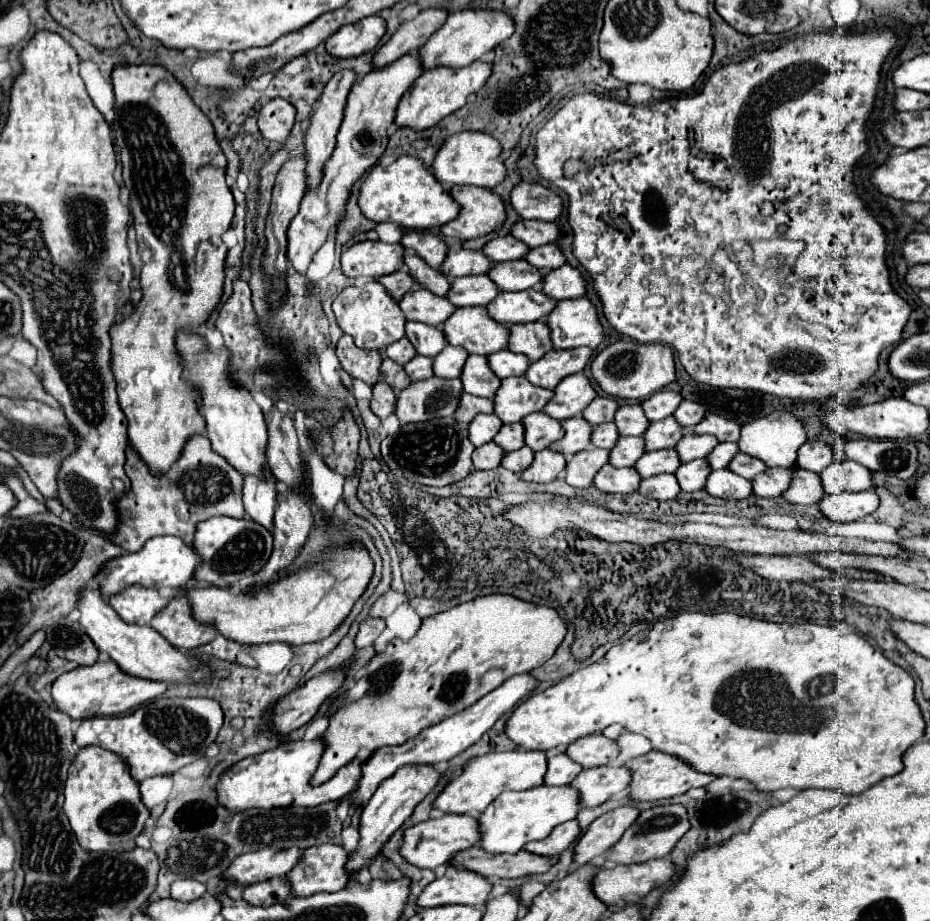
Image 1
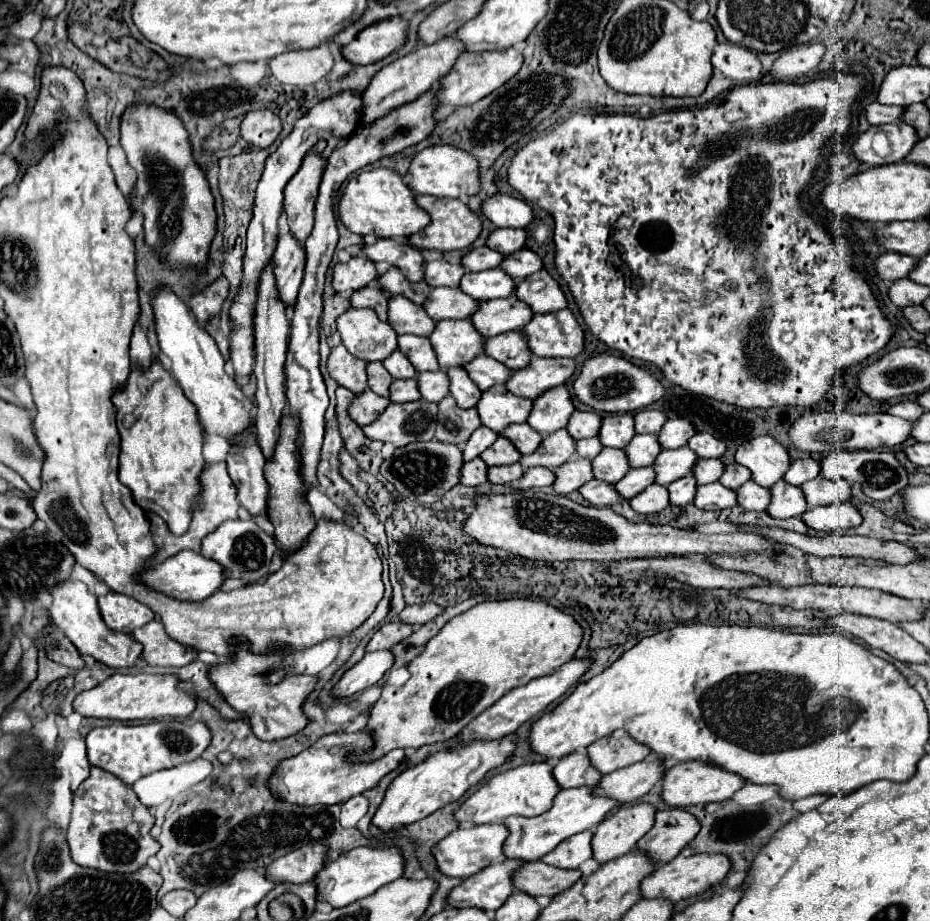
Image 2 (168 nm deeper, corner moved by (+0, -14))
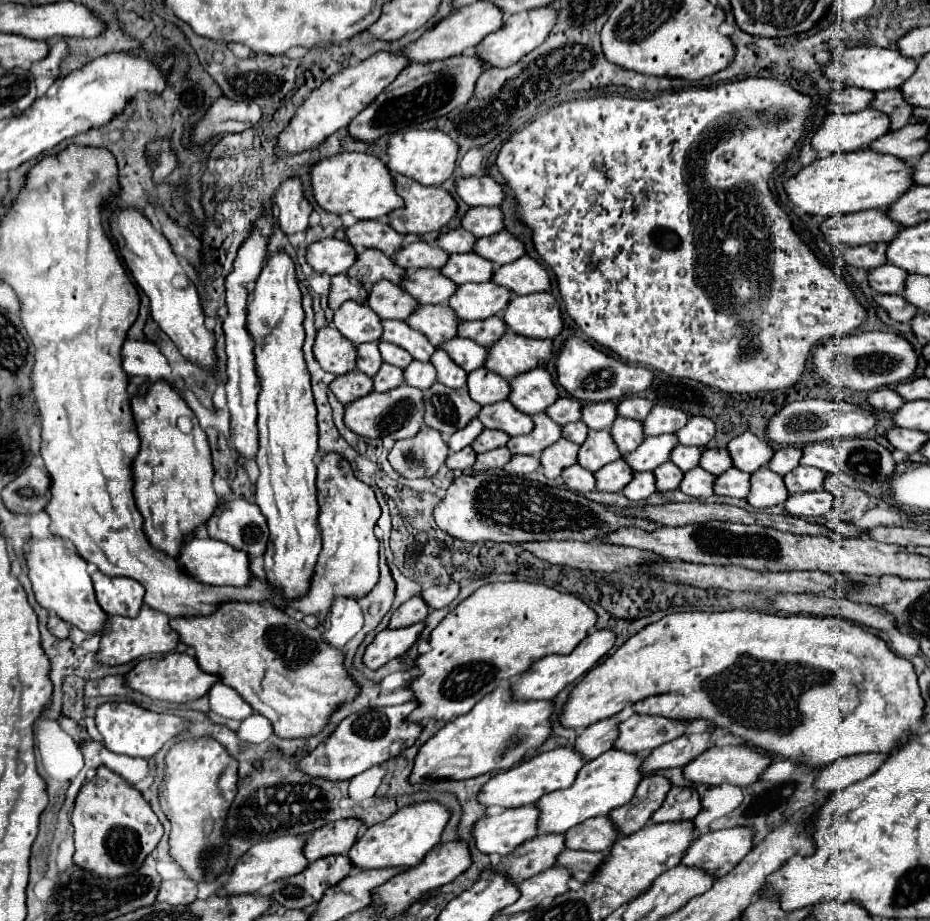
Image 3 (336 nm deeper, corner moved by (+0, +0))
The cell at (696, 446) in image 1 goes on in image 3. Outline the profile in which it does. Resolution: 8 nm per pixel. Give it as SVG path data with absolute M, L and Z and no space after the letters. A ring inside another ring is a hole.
M661 434L661 436L645 438L645 442L633 454L623 456L623 460L629 460L629 466L637 472L655 470L661 464L671 460L671 452L677 444L679 442L675 434Z

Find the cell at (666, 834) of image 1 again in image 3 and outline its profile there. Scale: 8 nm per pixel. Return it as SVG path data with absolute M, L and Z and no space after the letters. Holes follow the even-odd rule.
M671 788L661 808L651 816L651 822L683 822L693 820L701 810L699 796L693 788Z

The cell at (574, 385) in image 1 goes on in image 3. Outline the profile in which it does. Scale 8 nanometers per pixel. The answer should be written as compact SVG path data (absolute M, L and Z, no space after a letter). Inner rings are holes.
M545 368L519 374L511 382L511 404L529 416L545 412L557 398L559 390Z

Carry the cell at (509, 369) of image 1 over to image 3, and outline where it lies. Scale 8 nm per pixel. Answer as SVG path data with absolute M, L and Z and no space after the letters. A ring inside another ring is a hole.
M455 338L453 342L445 342L443 348L467 372L483 368L485 366L485 358L489 354L487 348L479 346L473 340L467 340L467 338Z

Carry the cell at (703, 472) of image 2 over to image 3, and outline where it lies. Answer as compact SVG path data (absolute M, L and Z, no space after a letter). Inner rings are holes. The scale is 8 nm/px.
M679 444L679 446L673 450L673 454L671 454L671 462L677 464L683 472L689 472L689 470L693 470L693 468L699 466L701 454L703 454L703 448L697 448L697 446L689 448L689 446L681 446L681 444Z

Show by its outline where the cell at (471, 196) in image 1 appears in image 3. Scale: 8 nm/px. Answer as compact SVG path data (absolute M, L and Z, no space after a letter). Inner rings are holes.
M395 176L395 190L405 200L405 208L389 214L389 224L401 234L427 234L433 230L441 230L457 214L459 206L455 202L455 198L441 186L437 186L437 188L421 186L419 182L413 182L411 178Z

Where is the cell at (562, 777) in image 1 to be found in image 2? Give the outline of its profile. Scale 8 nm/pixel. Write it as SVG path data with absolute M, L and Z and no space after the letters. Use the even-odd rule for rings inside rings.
M583 750L563 756L553 772L561 788L577 788L585 784L595 786L601 780L599 770L591 766L591 760Z

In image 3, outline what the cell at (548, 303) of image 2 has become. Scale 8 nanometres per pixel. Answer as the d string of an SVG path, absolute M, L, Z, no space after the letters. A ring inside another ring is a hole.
M531 256L505 264L493 272L493 282L509 288L513 294L533 294L551 290L551 278L547 270Z

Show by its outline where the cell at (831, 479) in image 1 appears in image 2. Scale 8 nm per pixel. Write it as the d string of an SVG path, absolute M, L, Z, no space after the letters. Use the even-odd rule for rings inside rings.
M817 478L817 480L809 480L809 482L801 484L801 490L807 500L807 508L851 500L851 486L843 480Z

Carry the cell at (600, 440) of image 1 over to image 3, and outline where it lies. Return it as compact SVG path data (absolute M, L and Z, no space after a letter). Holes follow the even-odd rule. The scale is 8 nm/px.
M573 422L573 424L565 424L563 426L563 438L567 438L567 440L571 440L571 442L577 442L579 446L585 442L585 438L587 438L587 434L589 434L589 428L585 426L585 422Z

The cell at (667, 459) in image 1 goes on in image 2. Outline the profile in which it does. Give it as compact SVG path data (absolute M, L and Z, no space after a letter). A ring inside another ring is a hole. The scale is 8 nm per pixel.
M645 466L645 468L631 468L617 484L613 484L613 488L625 500L631 500L639 492L643 492L649 484L653 484L653 468Z

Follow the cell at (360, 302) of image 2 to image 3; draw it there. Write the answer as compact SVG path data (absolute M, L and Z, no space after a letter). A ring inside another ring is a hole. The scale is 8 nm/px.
M337 274L333 276L331 292L329 292L329 306L337 310L345 300L355 300L355 302L367 302L369 292L361 286L361 282L351 280L347 274Z

